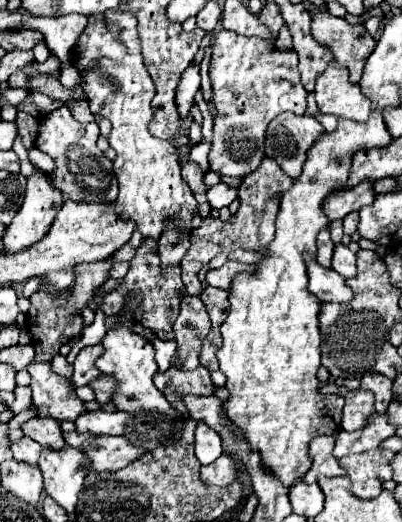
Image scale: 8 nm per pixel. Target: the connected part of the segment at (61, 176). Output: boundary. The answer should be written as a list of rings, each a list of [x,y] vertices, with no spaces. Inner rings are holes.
[[[61,107],[41,119],[35,147],[55,159],[57,171],[51,175],[51,179],[55,181],[55,187],[63,193],[65,201],[79,201],[79,203],[115,201],[117,179],[113,173],[113,163],[105,159],[99,147],[95,145],[97,137],[99,137],[97,123],[79,123],[67,107]]]

